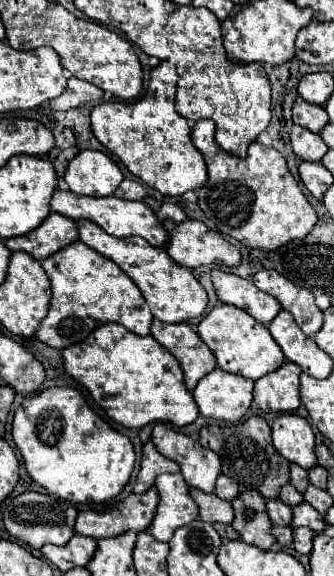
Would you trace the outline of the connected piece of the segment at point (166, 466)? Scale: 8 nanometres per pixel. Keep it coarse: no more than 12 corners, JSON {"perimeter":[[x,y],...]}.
{"perimeter":[[144,443],[134,493],[148,491],[162,473],[178,473],[176,461]]}

